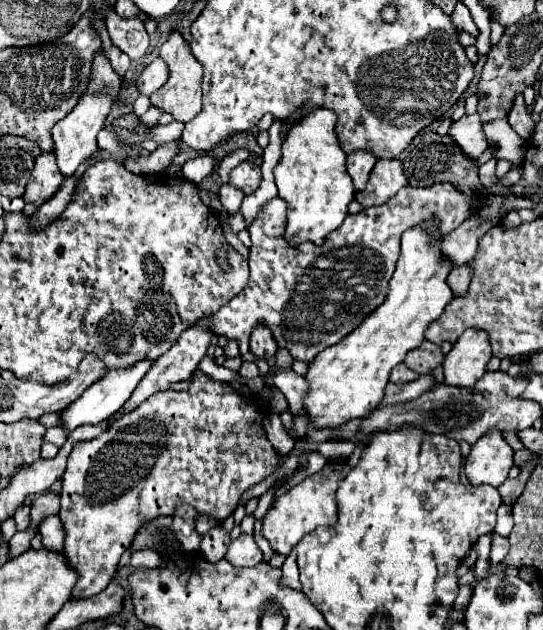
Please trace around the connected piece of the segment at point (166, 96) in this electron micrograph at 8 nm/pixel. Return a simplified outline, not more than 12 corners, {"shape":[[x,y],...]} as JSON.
{"shape":[[178,31],[160,47],[170,77],[150,103],[176,121],[202,107],[202,65]]}

